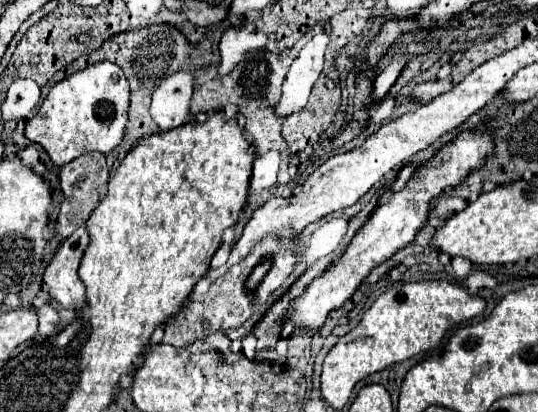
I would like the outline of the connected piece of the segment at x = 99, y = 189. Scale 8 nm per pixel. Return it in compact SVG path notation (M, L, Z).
M89 152L83 154L79 158L75 158L73 162L65 164L59 172L61 178L61 190L63 190L63 204L61 204L61 212L57 218L57 236L61 240L65 240L67 236L71 236L79 226L83 226L89 218L89 214L95 210L95 206L99 204L99 200L105 196L107 190L107 178L109 178L109 170L105 166L105 156L101 152Z

